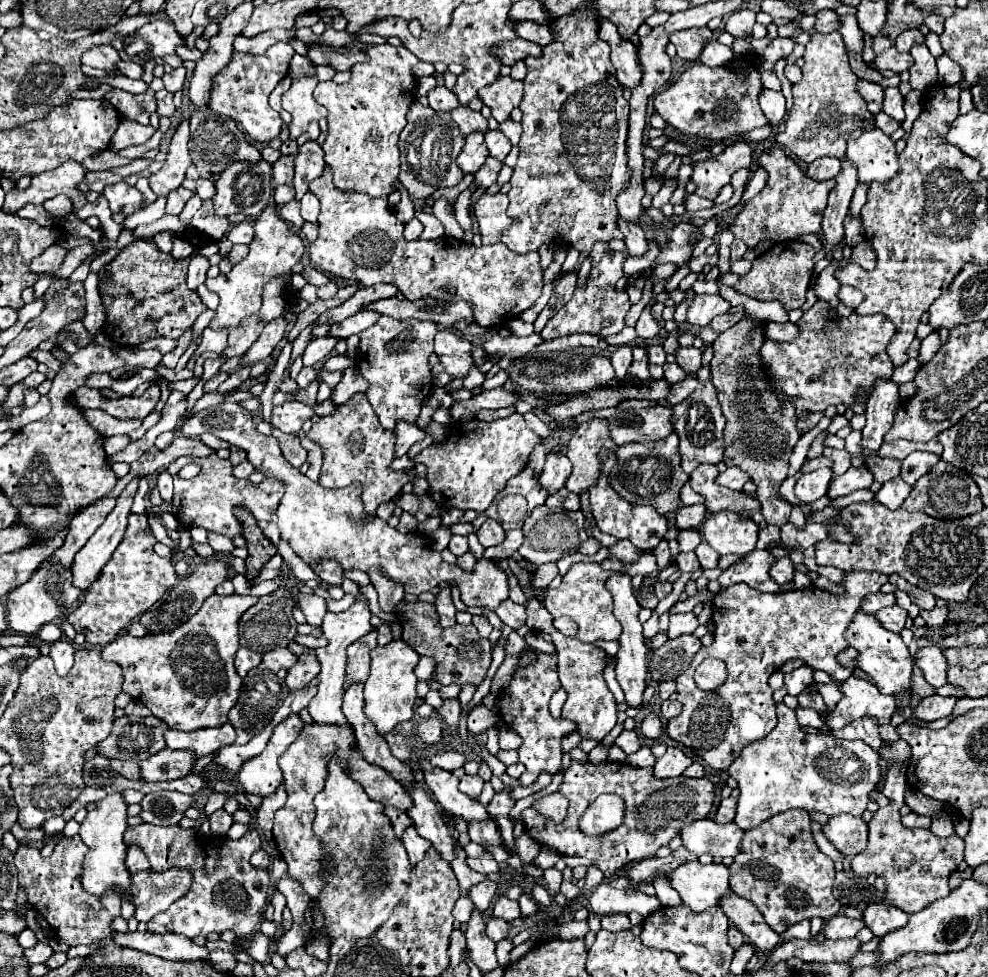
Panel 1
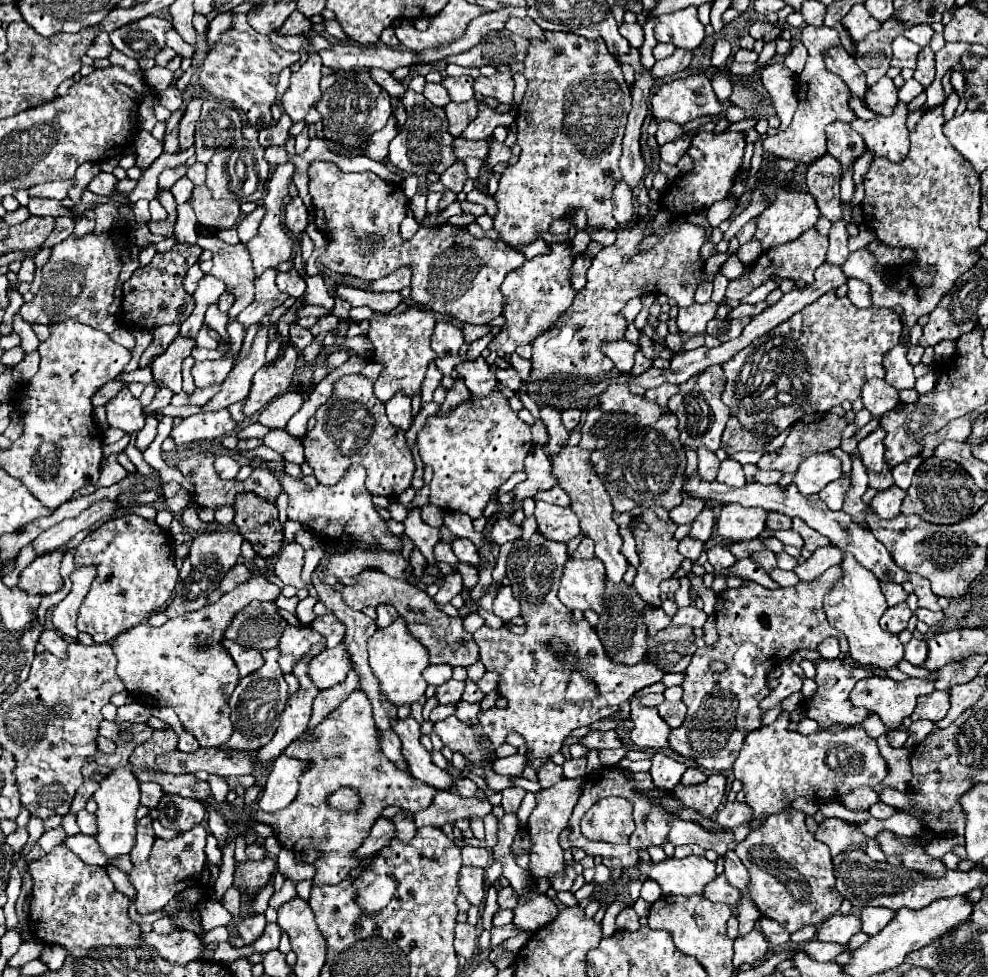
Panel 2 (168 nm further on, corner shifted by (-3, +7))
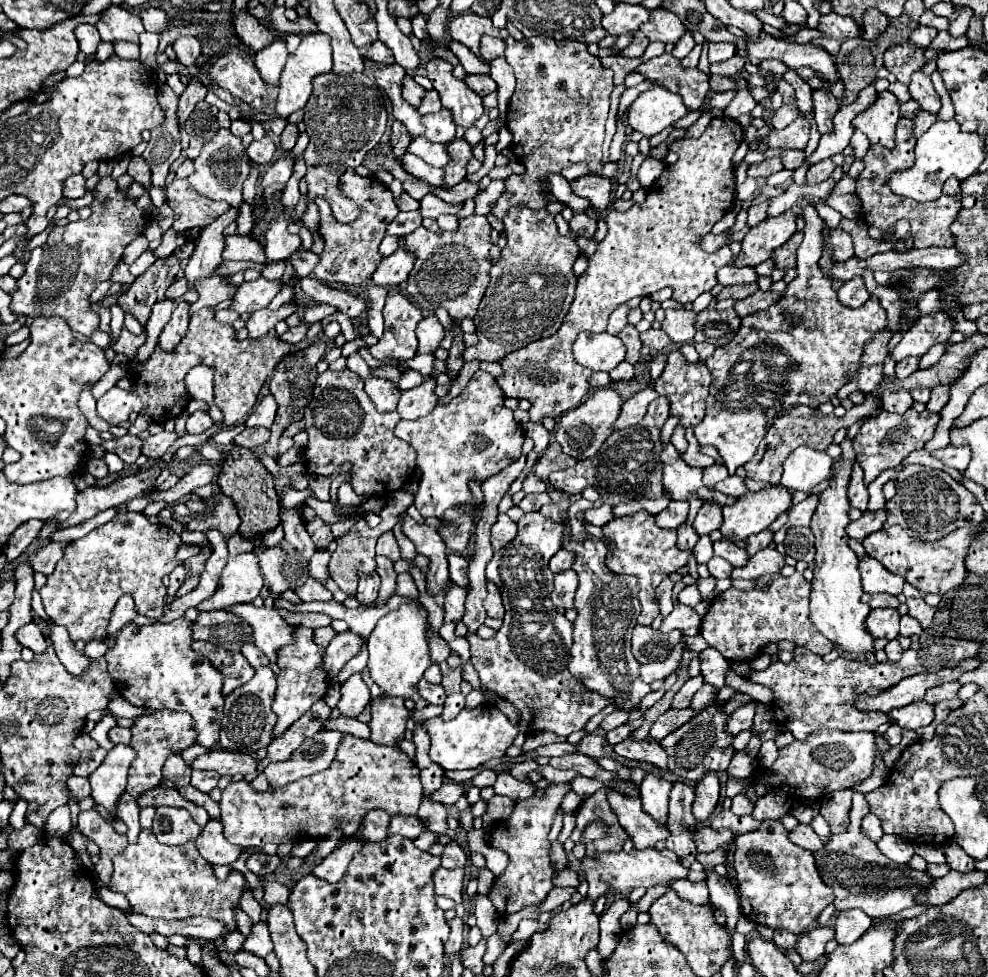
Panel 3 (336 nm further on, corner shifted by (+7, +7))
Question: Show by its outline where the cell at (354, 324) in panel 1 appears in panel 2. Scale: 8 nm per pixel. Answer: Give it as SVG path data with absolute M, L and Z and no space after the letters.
M328 314L328 316L320 318L320 320L310 328L310 332L312 332L312 336L318 336L318 334L322 334L322 332L332 332L332 330L336 330L336 326L338 326L338 318L336 318L334 314Z

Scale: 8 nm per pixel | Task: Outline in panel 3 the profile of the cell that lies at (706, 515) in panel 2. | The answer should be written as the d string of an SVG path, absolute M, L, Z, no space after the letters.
M704 502L704 506L698 510L692 526L698 536L704 536L704 534L710 534L712 530L718 530L720 524L722 524L722 508L716 504Z

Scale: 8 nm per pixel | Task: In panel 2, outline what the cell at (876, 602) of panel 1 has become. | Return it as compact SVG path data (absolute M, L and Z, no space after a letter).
M882 584L882 594L886 596L888 606L902 604L902 602L906 602L906 598L908 598L906 590L904 590L902 586L898 586L898 584Z

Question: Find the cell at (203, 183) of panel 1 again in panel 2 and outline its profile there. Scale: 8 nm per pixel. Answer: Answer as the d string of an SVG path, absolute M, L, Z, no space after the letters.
M196 162L196 164L192 164L190 168L188 168L188 174L186 174L194 184L204 184L206 182L206 164L200 164L200 162Z

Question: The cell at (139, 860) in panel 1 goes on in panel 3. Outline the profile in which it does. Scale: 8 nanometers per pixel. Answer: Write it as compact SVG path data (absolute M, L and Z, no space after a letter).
M124 792L124 796L120 798L120 808L116 810L116 816L122 818L126 822L126 826L128 826L126 836L128 836L130 844L136 844L136 838L138 838L138 834L142 830L140 822L138 822L138 812L140 812L140 808L138 808L136 800L132 796L128 796L128 792Z

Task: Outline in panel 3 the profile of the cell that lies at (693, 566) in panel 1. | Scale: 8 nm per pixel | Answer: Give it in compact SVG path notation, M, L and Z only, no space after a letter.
M690 524L678 526L678 548L680 548L680 550L688 550L688 552L694 550L698 538L700 538L700 536L694 532L694 528L692 528Z

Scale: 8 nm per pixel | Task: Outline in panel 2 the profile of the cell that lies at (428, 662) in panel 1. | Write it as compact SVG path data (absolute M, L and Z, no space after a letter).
M446 664L446 666L428 666L426 670L424 670L424 680L428 682L428 684L434 684L434 686L440 686L440 684L444 684L444 682L448 682L450 678L452 678L452 668Z

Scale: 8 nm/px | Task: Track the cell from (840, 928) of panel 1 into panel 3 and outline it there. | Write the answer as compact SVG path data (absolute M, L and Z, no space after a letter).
M816 926L798 938L796 950L804 960L816 960L824 954L824 946L834 938L834 932L834 926Z

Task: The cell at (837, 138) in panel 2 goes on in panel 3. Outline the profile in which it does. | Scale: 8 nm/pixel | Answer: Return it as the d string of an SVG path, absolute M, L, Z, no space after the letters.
M814 90L812 92L812 102L814 102L814 120L816 120L816 126L818 126L818 132L820 134L830 134L834 130L832 116L838 110L836 98L826 90Z

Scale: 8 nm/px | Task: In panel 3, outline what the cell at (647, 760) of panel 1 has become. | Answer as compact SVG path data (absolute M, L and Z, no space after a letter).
M480 770L480 772L472 778L472 784L478 786L478 788L492 786L494 782L496 782L496 772L494 772L494 770Z

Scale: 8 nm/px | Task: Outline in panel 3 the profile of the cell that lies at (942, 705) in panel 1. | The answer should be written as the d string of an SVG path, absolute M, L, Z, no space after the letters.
M918 700L918 702L912 702L904 708L892 710L890 718L894 718L900 728L916 730L920 726L928 726L934 720L934 706L926 704L924 700Z

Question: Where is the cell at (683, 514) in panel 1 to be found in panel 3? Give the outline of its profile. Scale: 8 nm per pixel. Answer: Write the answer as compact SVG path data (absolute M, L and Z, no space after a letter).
M670 500L668 508L656 514L656 524L660 528L678 528L680 524L684 524L686 516L688 516L688 502Z

